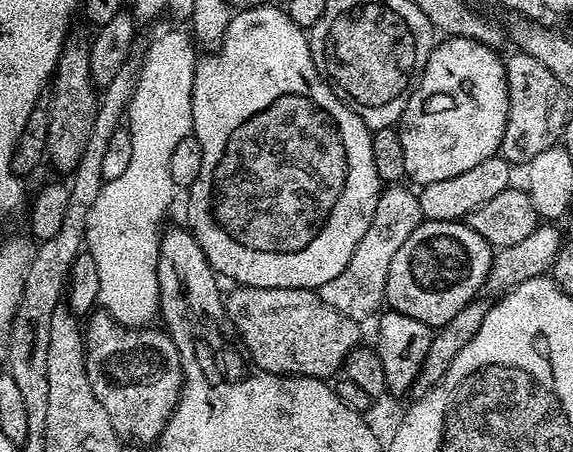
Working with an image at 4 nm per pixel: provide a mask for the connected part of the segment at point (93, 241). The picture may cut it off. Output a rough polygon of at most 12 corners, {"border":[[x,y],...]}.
{"border":[[167,31],[141,57],[133,157],[85,221],[98,306],[159,315],[159,236],[191,130],[197,44]]}

